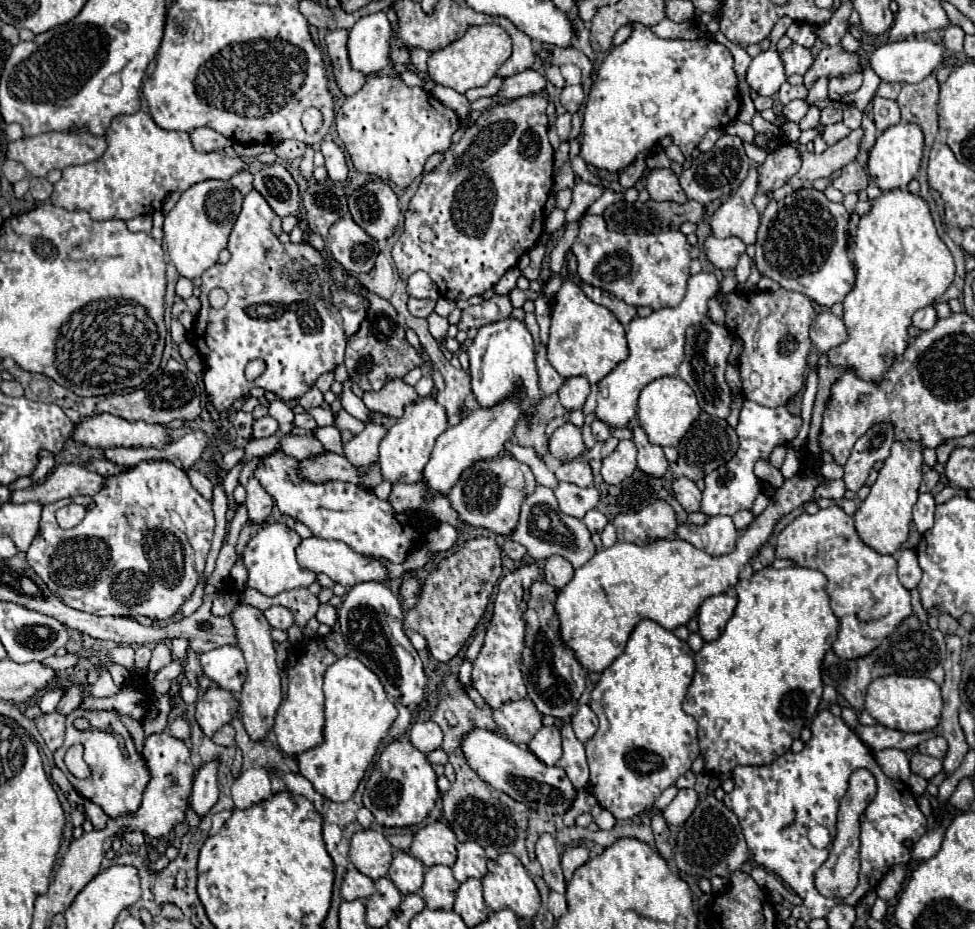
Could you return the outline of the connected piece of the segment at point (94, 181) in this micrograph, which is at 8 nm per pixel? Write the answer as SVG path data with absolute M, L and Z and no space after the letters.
M136 112L130 116L116 116L106 130L106 152L90 164L68 166L62 178L54 184L50 202L66 210L84 210L92 220L130 220L140 214L158 212L162 200L170 192L184 192L192 184L220 178L228 180L246 164L240 158L228 158L224 152L202 154L196 152L188 132L174 132L156 126L150 114Z

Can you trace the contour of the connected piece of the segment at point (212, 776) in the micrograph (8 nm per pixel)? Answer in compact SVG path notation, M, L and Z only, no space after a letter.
M218 760L204 762L194 778L194 790L190 796L190 808L202 818L208 814L208 810L216 804L218 800L218 786L216 786L216 774L218 774Z

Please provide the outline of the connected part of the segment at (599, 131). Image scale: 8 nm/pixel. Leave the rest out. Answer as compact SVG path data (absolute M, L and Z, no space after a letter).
M632 22L630 38L612 48L600 62L590 94L586 98L580 156L610 172L620 172L634 163L640 152L650 152L658 146L660 138L670 136L688 162L692 162L692 150L700 144L702 136L714 126L728 126L738 116L738 76L734 72L734 58L730 50L716 42L708 30L706 38L698 40L662 40L648 26Z

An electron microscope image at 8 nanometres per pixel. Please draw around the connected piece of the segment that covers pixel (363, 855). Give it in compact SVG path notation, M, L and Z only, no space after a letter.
M360 830L352 836L350 860L364 876L378 880L390 870L392 846L380 832Z

